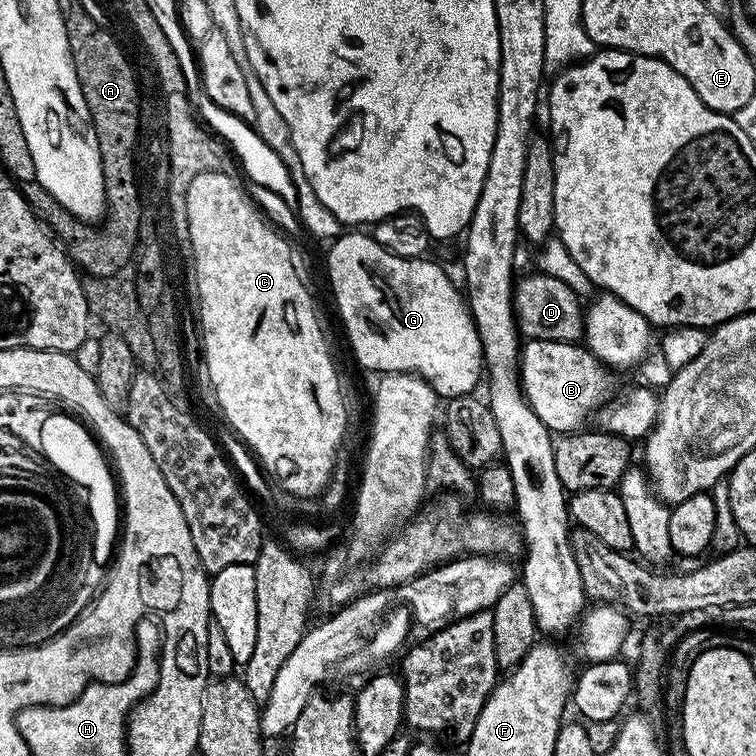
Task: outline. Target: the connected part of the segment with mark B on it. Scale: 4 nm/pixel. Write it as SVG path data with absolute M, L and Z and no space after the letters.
M528 340L520 350L520 387L528 404L553 434L583 429L617 395L617 373L587 347L567 340Z

